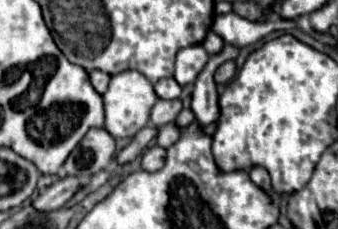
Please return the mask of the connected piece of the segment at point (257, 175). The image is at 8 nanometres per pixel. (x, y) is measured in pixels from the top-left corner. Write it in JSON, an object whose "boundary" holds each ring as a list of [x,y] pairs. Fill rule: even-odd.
{"boundary":[[[252,167],[252,169],[248,171],[248,175],[250,175],[250,179],[252,179],[256,185],[260,185],[260,187],[264,187],[264,189],[270,189],[270,187],[272,187],[270,175],[268,175],[268,171],[266,171],[264,167]]]}

